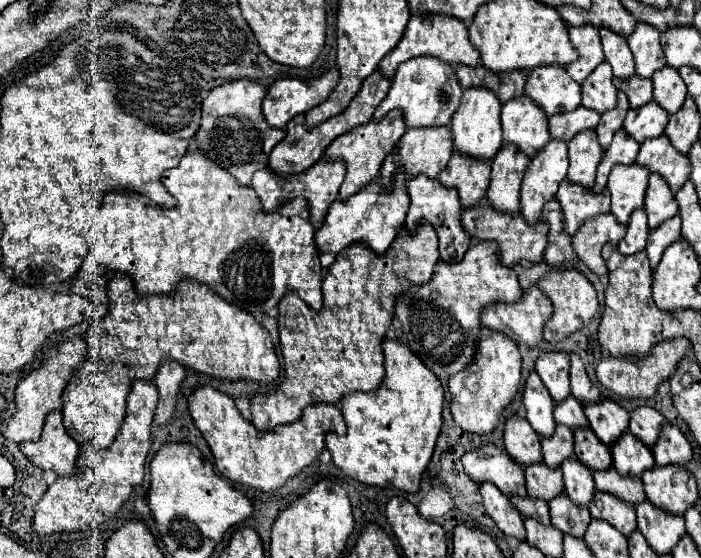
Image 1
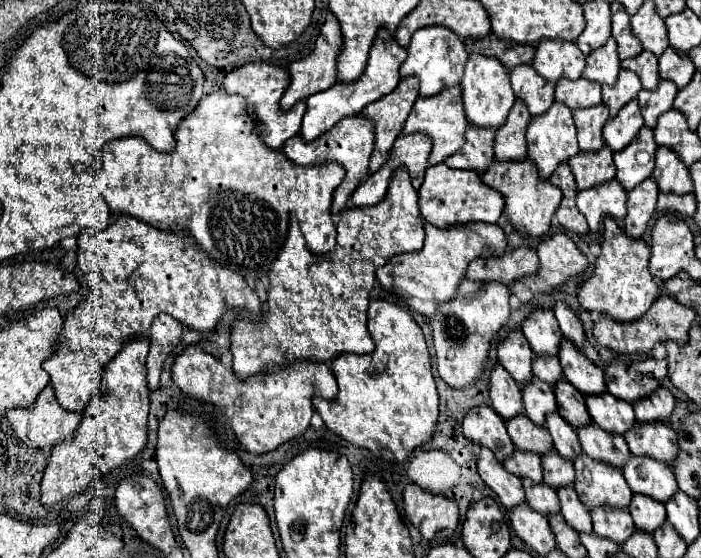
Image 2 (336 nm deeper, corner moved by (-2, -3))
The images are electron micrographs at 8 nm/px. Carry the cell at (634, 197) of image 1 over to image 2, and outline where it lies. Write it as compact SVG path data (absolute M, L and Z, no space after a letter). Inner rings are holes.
M644 125L630 145L614 153L614 163L618 169L616 179L624 185L626 191L652 175L656 147L658 145L654 141L654 131Z

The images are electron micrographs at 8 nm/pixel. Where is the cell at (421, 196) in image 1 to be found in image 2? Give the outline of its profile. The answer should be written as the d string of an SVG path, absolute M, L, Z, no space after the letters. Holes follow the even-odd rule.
M444 163L432 165L426 169L424 183L418 191L420 211L422 217L432 225L438 227L450 227L450 225L462 225L468 221L484 221L484 223L496 223L498 217L504 211L504 197L494 191L492 187L484 185L480 175L472 169L450 169Z

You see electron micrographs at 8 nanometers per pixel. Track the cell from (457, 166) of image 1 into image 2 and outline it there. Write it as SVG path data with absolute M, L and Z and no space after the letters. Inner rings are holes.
M468 125L466 143L444 163L452 169L476 169L478 173L484 173L484 169L494 163L494 133L496 131L492 129Z

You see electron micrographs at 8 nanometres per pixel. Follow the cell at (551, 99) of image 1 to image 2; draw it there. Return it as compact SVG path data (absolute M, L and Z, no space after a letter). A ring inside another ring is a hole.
M542 39L536 45L532 65L546 81L558 81L562 77L578 79L586 65L586 57L572 41Z

